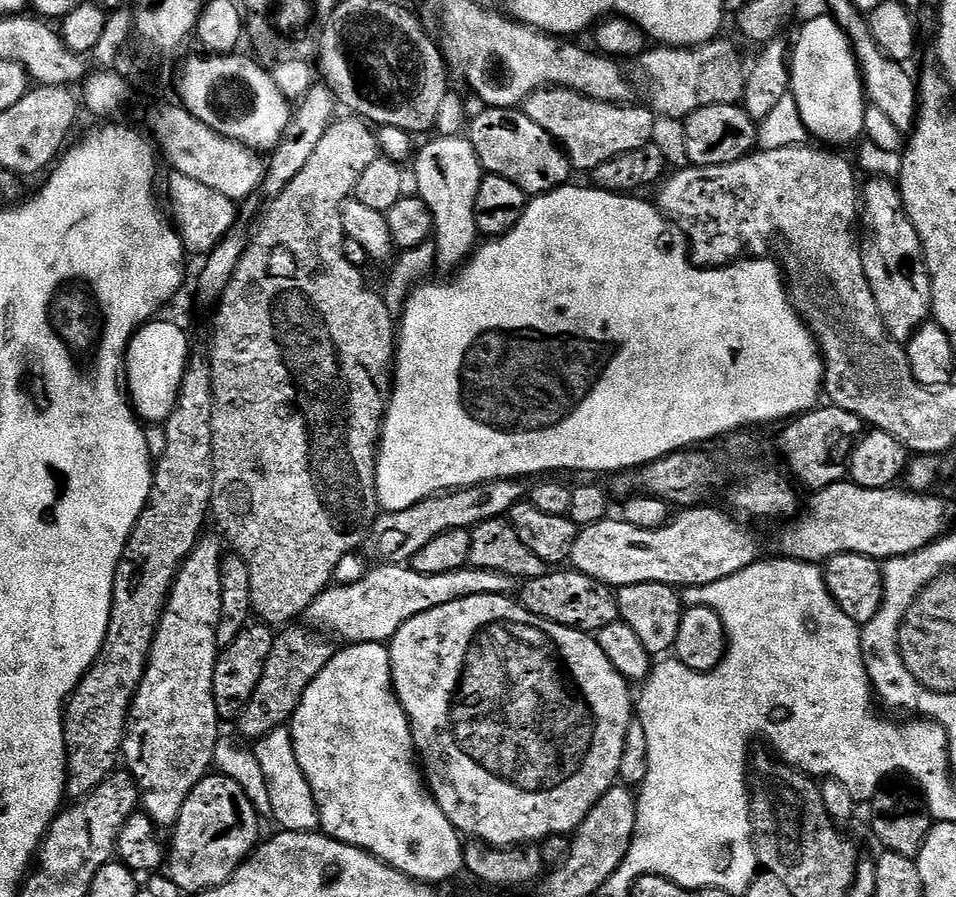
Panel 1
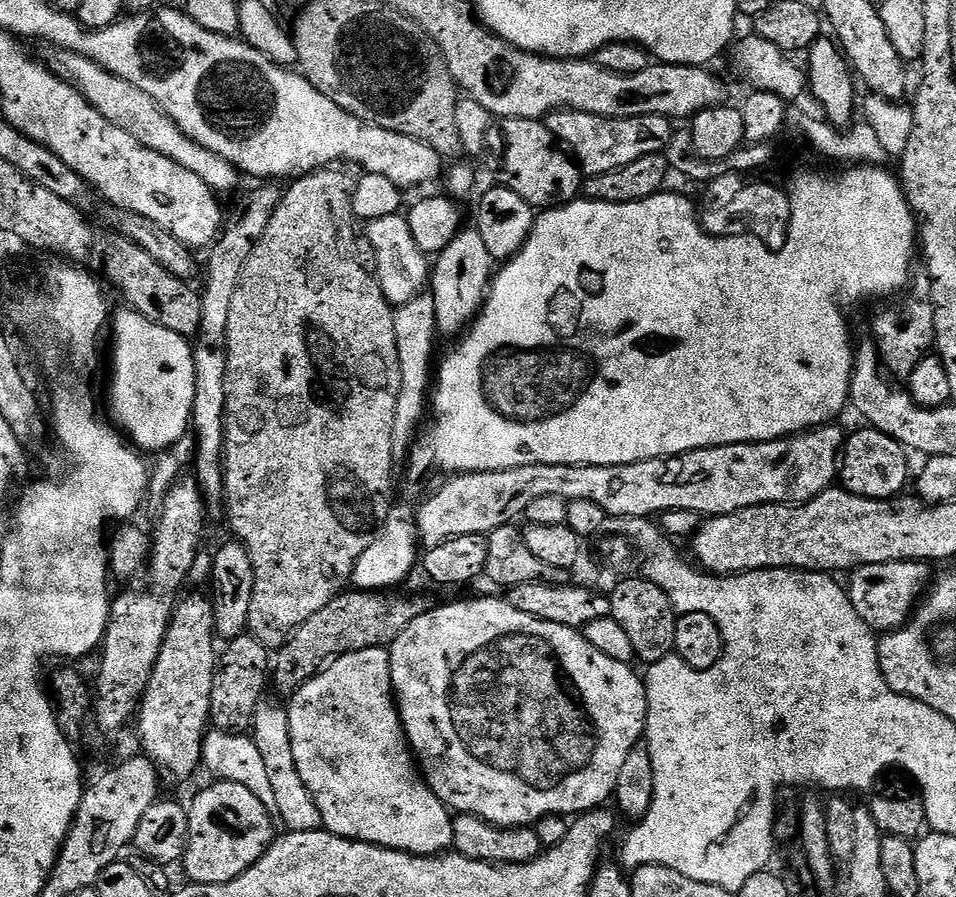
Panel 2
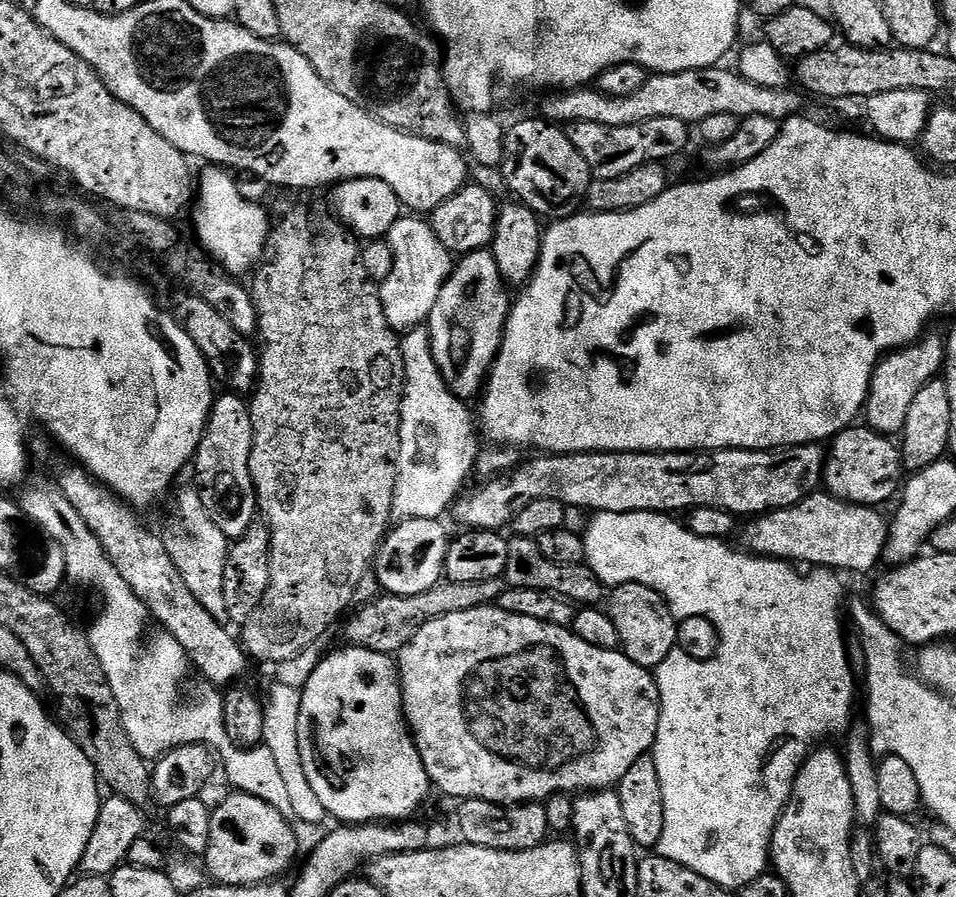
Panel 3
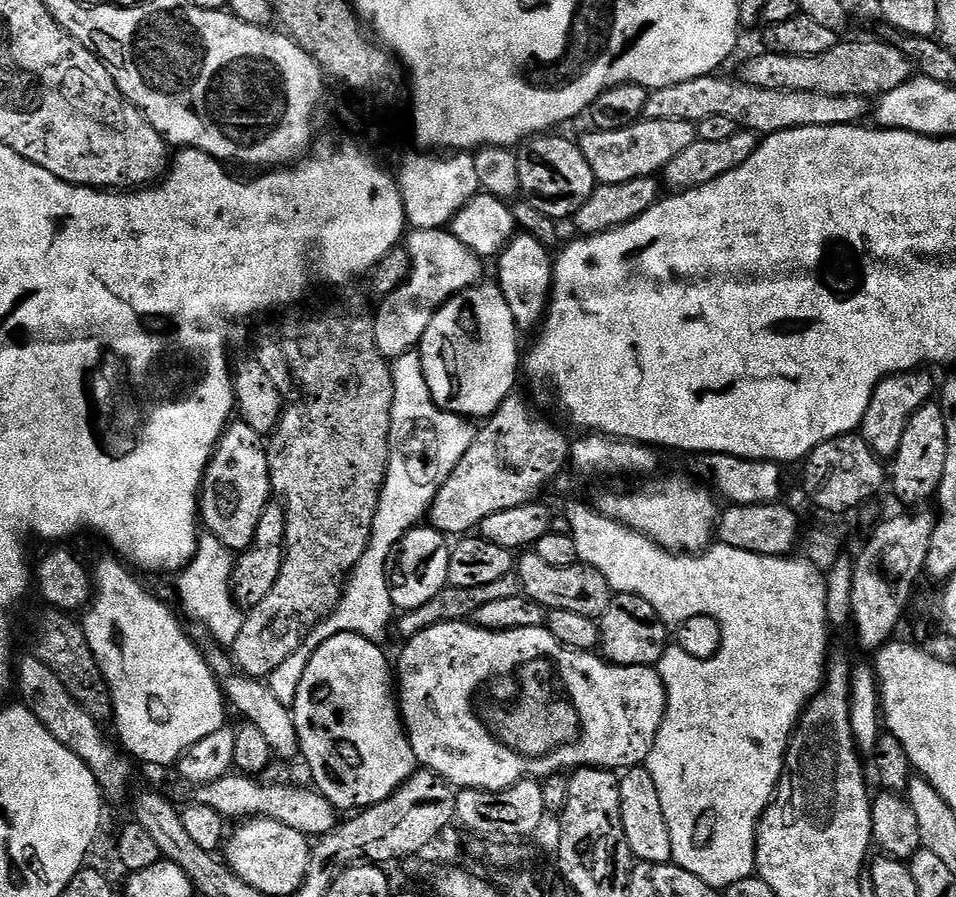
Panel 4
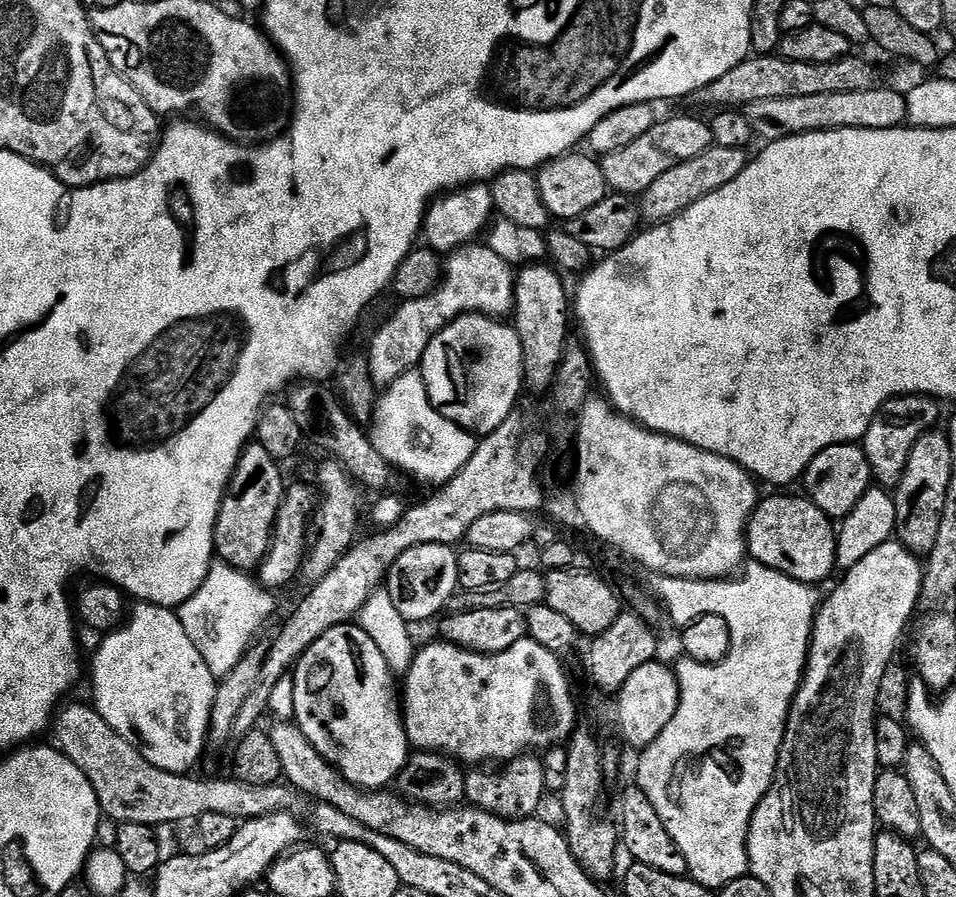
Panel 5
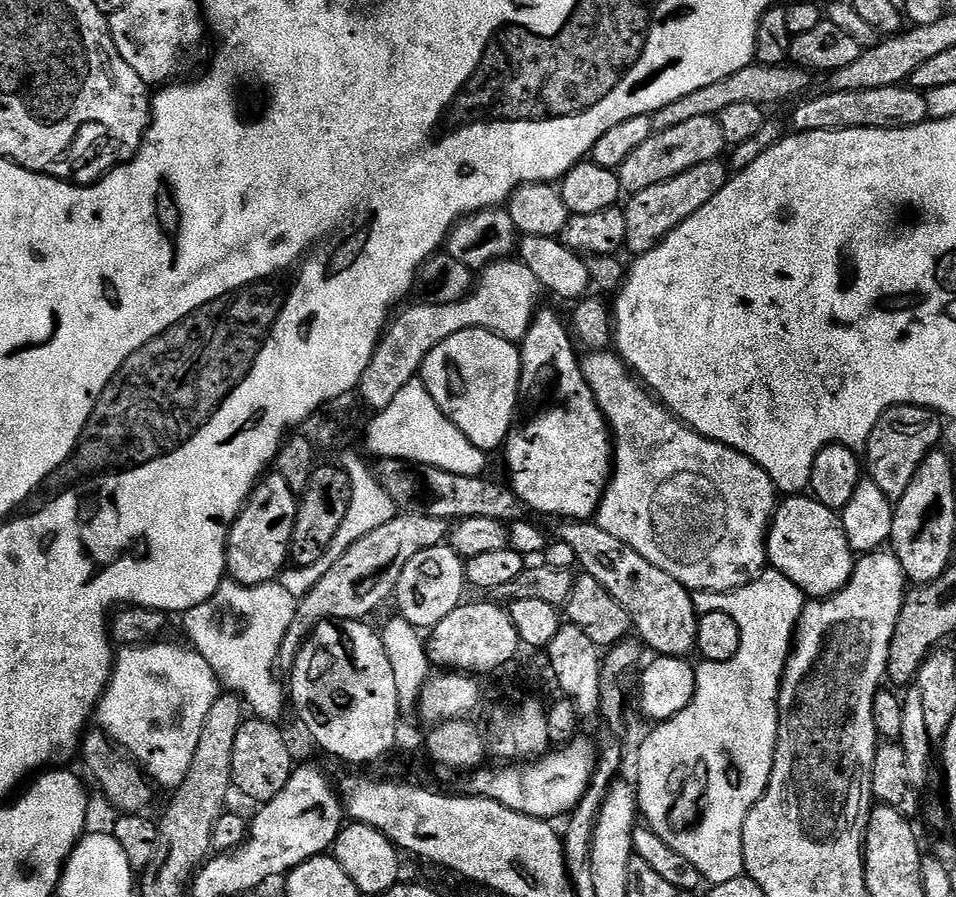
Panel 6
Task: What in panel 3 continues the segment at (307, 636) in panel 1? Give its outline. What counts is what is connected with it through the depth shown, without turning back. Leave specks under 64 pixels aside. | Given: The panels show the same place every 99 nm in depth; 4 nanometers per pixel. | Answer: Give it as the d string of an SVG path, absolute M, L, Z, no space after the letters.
M502 578L474 583L450 583L442 580L430 590L410 597L380 594L376 599L360 606L360 609L357 607L347 617L349 620L348 625L344 628L344 636L348 640L345 641L354 648L396 654L406 646L406 642L410 642L410 638L414 638L414 634L426 622L433 621L434 618L445 617L446 614L487 607L499 601L506 588L507 581Z

